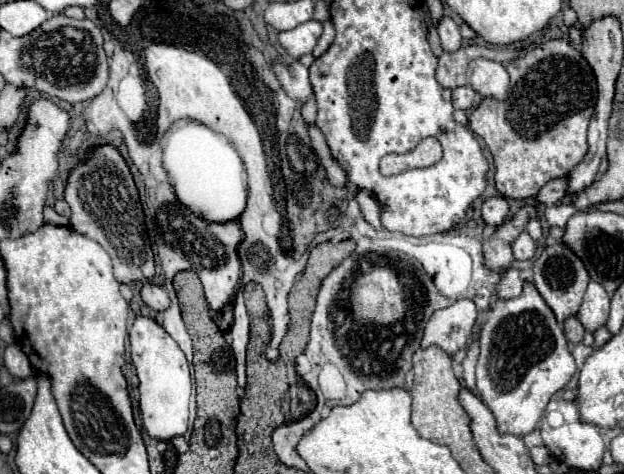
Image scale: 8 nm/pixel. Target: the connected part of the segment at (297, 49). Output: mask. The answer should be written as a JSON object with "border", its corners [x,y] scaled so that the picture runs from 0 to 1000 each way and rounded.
{"border":[[[495,42],[470,63],[447,68],[447,89],[463,110],[463,118],[482,122],[486,114],[502,110],[514,72],[518,72],[518,51],[511,42]]]}

